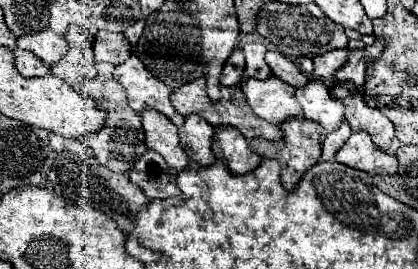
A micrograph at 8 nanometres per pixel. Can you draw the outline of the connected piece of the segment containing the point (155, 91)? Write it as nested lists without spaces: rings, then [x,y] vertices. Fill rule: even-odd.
[[[132,54],[124,64],[116,66],[114,78],[118,78],[118,82],[126,88],[128,104],[136,112],[142,112],[150,106],[168,116],[176,126],[184,122],[184,116],[178,114],[170,102],[170,88],[164,82],[156,80],[136,54]]]

